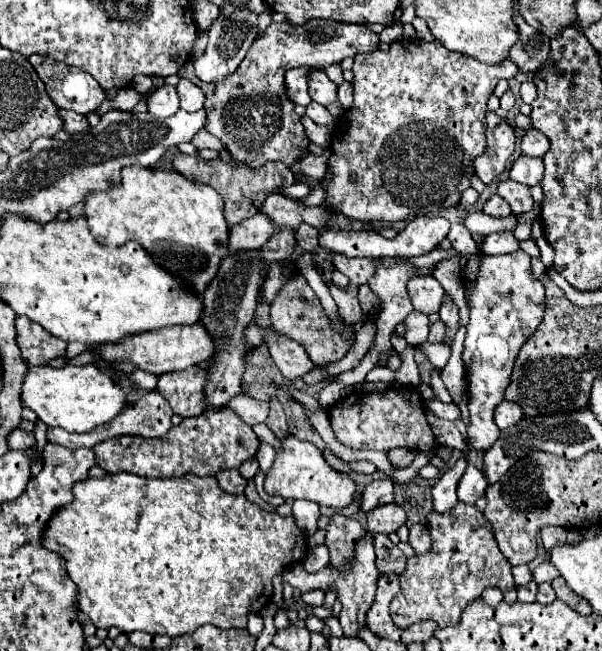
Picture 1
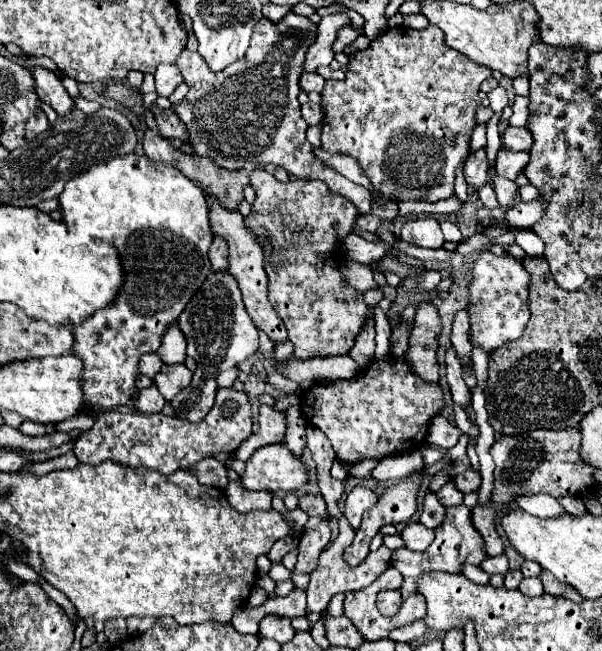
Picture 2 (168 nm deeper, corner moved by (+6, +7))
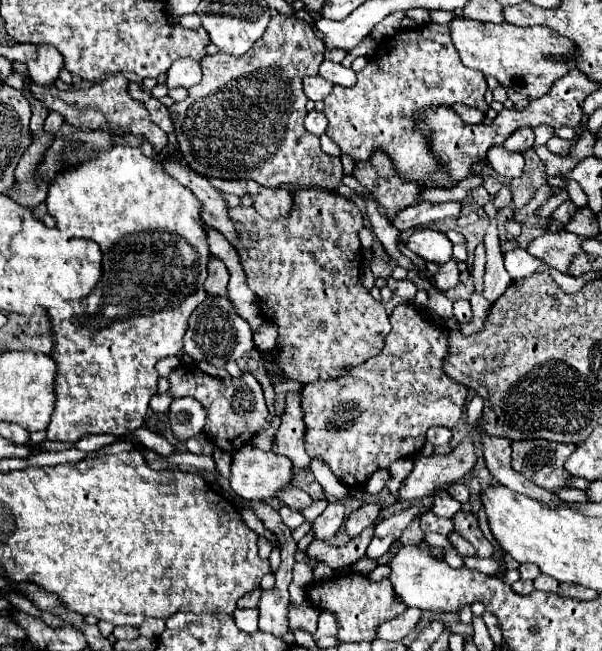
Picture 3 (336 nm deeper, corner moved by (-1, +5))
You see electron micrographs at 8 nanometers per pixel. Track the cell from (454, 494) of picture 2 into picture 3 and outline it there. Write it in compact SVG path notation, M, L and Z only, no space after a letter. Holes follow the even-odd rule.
M437 490L433 496L433 504L429 508L435 516L439 518L451 518L453 514L457 514L461 510L461 504L455 502L445 490Z

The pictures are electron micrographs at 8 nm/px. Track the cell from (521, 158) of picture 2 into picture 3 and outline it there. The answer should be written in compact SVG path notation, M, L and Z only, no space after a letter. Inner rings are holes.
M491 146L487 152L487 164L491 164L491 168L495 170L495 174L499 174L501 178L519 178L523 172L523 156L519 152L511 152L505 150L503 146Z

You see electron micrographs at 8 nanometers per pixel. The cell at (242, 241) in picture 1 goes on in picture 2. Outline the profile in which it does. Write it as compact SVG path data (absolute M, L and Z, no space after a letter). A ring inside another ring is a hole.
M214 236L208 256L212 262L212 270L226 270L228 268L228 244L222 236Z

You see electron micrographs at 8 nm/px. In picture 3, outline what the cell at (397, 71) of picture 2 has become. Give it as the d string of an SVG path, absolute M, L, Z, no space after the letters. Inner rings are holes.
M431 22L427 26L401 30L397 36L377 46L367 66L357 72L355 86L333 86L331 94L323 100L323 114L329 120L327 136L343 154L357 162L367 158L375 146L383 146L383 150L395 158L399 172L407 174L407 178L427 178L427 182L435 182L435 188L453 188L455 182L443 178L443 170L439 170L435 158L427 154L427 142L423 142L423 134L415 130L411 114L427 106L451 106L455 102L487 112L485 92L485 76L463 66L453 46L449 26Z

